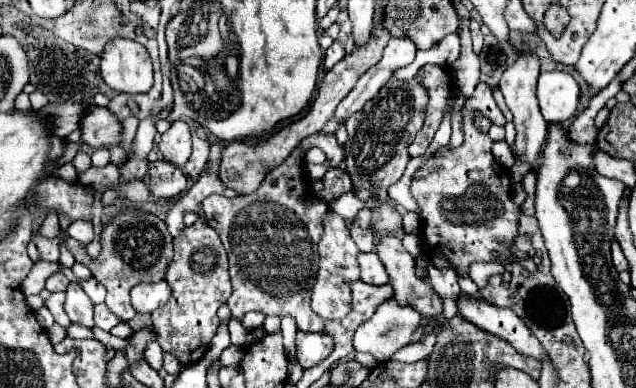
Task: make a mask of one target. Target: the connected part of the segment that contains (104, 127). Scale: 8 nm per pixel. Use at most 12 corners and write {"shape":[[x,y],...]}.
{"shape":[[106,107],[84,115],[82,141],[116,147],[122,121]]}

